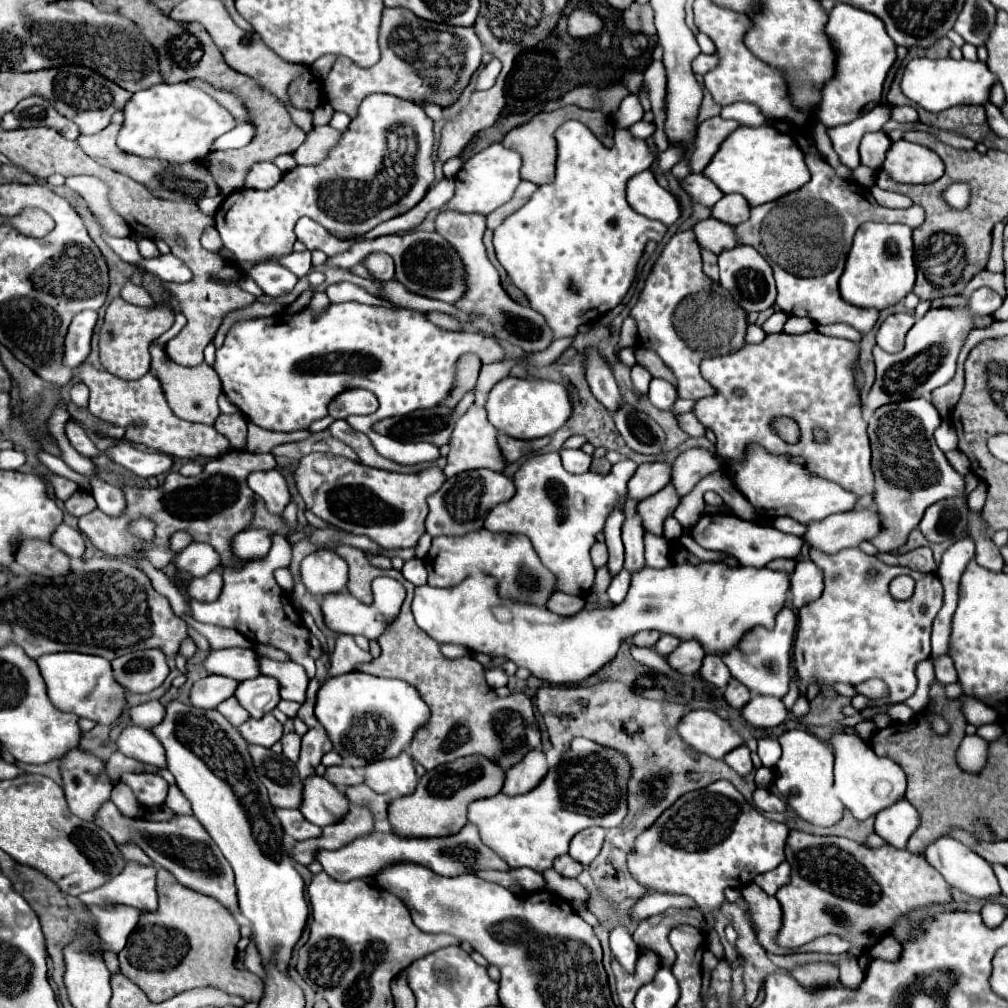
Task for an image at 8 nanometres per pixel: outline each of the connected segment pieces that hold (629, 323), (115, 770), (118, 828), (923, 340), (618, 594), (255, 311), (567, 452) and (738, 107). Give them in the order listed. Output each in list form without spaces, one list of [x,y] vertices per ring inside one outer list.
[[[627,317],[620,330],[620,347],[624,345],[634,345],[636,343],[636,321]]]
[[[116,751],[116,753],[108,759],[106,773],[108,773],[108,777],[116,783],[122,773],[140,773],[140,771],[144,771],[144,769],[146,769],[144,763],[134,761],[134,759],[126,759],[122,753]]]
[[[108,801],[100,811],[96,811],[94,823],[102,827],[106,833],[112,835],[112,839],[122,843],[134,843],[138,845],[154,863],[170,871],[184,887],[194,889],[202,895],[210,895],[218,899],[222,905],[226,905],[234,915],[240,913],[238,899],[236,899],[236,885],[234,885],[234,871],[230,863],[224,859],[216,843],[212,843],[212,837],[204,831],[200,821],[192,815],[176,815],[170,821],[146,821],[146,819],[132,819],[124,817],[118,807]]]
[[[976,289],[966,307],[936,307],[930,309],[922,319],[914,323],[914,327],[906,335],[906,345],[900,353],[886,353],[878,345],[874,347],[874,361],[876,361],[876,383],[872,391],[864,399],[864,407],[878,409],[886,403],[914,399],[914,397],[928,397],[936,387],[946,385],[956,373],[958,353],[974,329],[974,317],[978,315],[992,315],[1002,305],[1002,297],[988,289]]]
[[[622,569],[622,571],[612,579],[612,583],[610,583],[606,595],[608,595],[608,599],[610,599],[612,603],[618,605],[618,603],[624,601],[626,593],[628,593],[628,587],[630,587],[630,573]]]
[[[255,300],[250,306],[232,311],[224,318],[214,337],[214,345],[216,349],[218,349],[218,347],[222,347],[230,327],[232,327],[232,325],[237,321],[277,315],[278,313],[282,313],[284,309],[285,306],[276,302],[264,304]]]
[[[562,449],[562,465],[568,473],[586,473],[590,469],[592,457],[586,455],[582,449]]]
[[[748,103],[726,105],[726,107],[722,107],[720,117],[722,119],[734,119],[734,121],[748,125],[748,127],[760,127],[766,123],[766,117],[762,115],[762,111],[754,105],[748,105]]]

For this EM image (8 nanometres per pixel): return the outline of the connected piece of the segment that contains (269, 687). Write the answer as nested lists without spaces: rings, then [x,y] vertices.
[[[256,677],[242,681],[240,687],[236,689],[236,699],[246,707],[250,717],[260,719],[262,715],[270,713],[278,701],[280,701],[280,683],[274,677]]]

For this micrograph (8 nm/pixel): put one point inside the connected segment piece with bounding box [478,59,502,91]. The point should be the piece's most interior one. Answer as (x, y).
(487, 78)

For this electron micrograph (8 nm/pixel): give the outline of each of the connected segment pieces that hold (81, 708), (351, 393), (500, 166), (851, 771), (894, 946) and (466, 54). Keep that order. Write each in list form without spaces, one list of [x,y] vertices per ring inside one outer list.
[[[48,653],[36,659],[54,707],[100,725],[112,725],[126,705],[126,691],[114,681],[110,661],[84,653]]]
[[[348,389],[340,393],[328,407],[334,419],[346,419],[350,415],[368,415],[378,409],[378,399],[366,389]]]
[[[494,143],[488,149],[476,153],[472,159],[464,163],[464,167],[456,175],[456,195],[450,199],[446,209],[456,209],[462,213],[482,213],[488,215],[506,201],[512,199],[520,177],[522,157],[518,151],[504,147],[502,143]]]
[[[850,733],[834,735],[830,739],[830,747],[836,757],[834,789],[838,793],[838,799],[844,803],[846,809],[852,811],[856,819],[868,819],[886,809],[886,805],[892,805],[904,797],[906,775],[898,763],[888,757],[878,757],[872,747],[868,747],[868,743]]]
[[[886,935],[870,949],[870,957],[878,957],[878,959],[886,959],[886,961],[894,959],[896,961],[900,957],[900,949],[902,949],[902,945],[892,935]]]
[[[384,9],[380,25],[382,57],[376,65],[362,69],[350,59],[338,57],[328,79],[322,83],[328,103],[350,117],[358,115],[362,99],[370,93],[390,93],[412,103],[434,103],[450,107],[458,101],[470,77],[482,63],[482,43],[474,27],[452,27],[416,17],[408,9]]]

